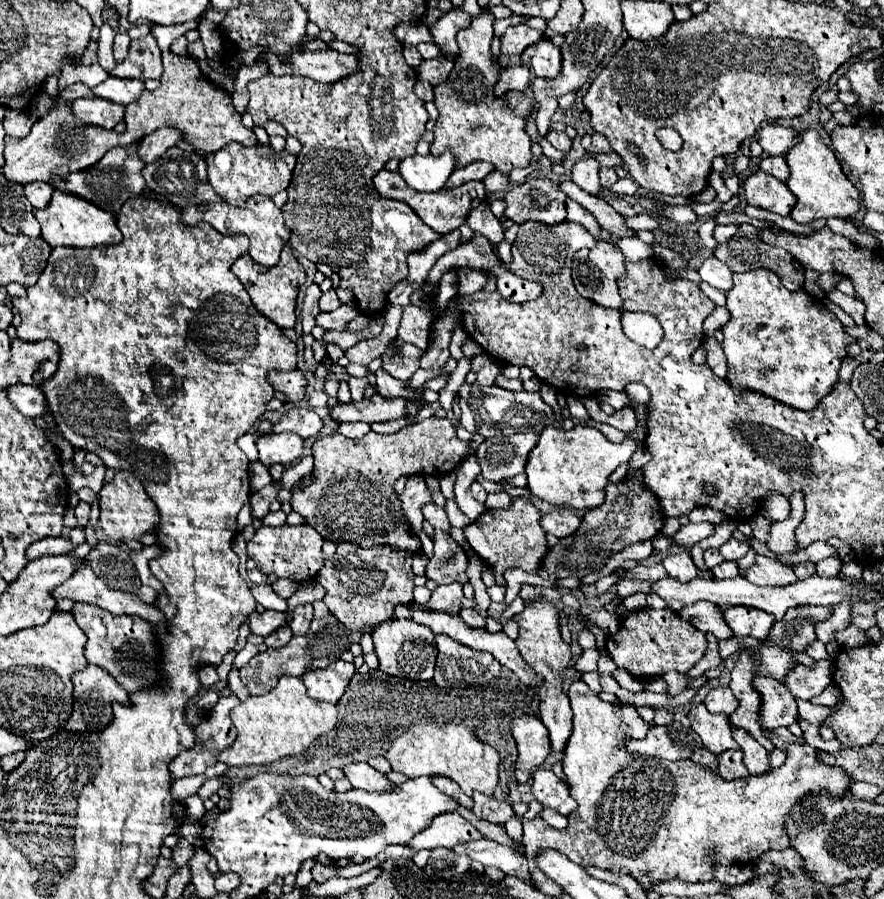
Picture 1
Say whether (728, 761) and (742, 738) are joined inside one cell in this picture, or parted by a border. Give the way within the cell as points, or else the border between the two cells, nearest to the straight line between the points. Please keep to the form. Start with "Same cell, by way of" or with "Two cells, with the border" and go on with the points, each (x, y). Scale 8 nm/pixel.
Two cells, with the border (737, 746), (741, 750), (743, 750), (743, 762), (744, 765), (747, 767), (748, 775)

